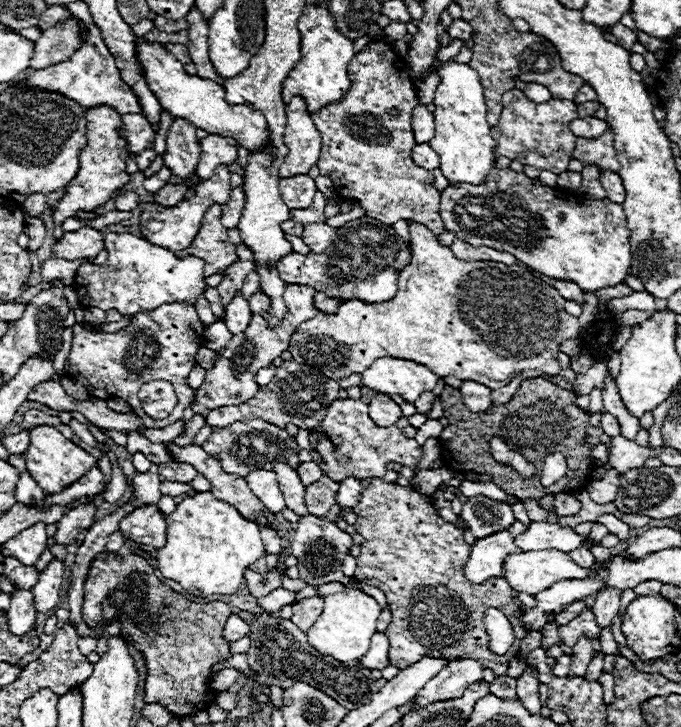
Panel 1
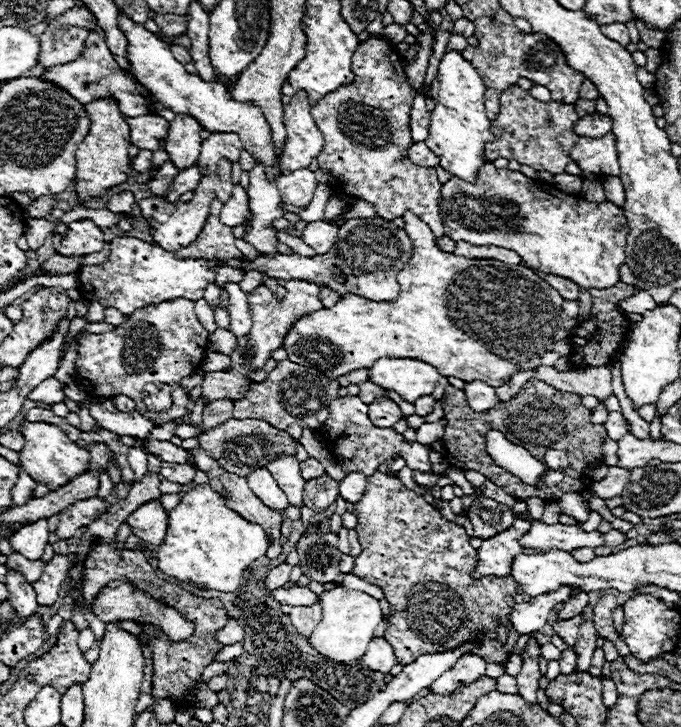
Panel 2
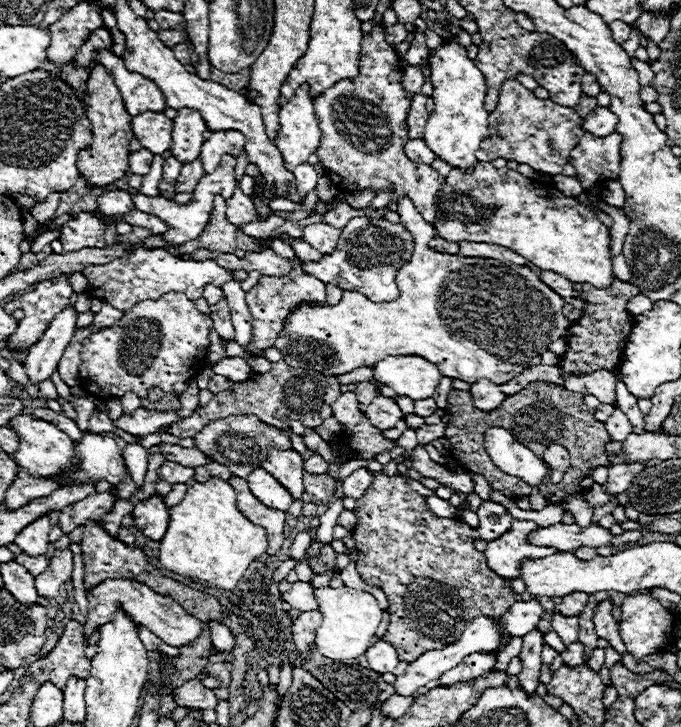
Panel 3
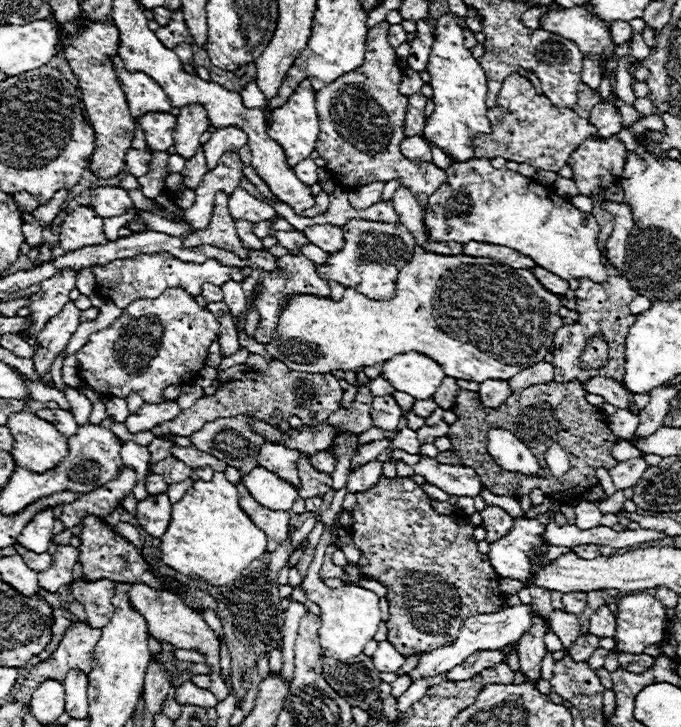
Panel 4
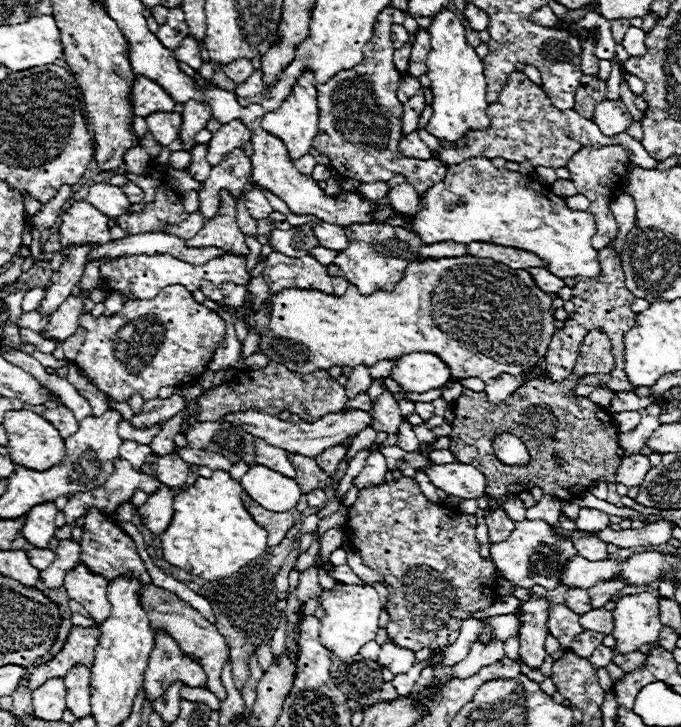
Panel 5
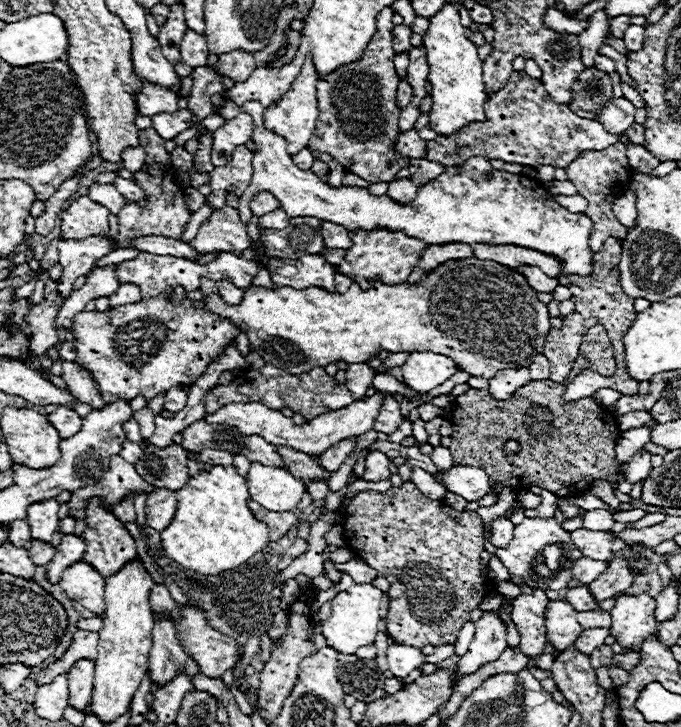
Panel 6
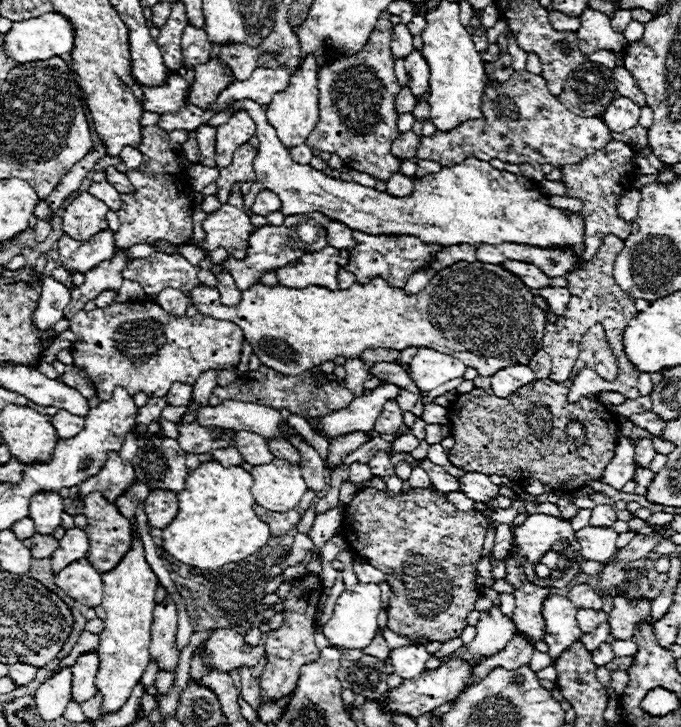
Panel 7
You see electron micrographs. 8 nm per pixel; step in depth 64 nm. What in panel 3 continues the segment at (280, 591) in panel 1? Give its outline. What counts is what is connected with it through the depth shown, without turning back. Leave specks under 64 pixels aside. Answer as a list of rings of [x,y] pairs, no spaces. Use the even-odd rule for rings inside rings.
[[[294,582],[292,588],[282,594],[282,600],[298,610],[316,610],[318,608],[312,586],[308,582]]]

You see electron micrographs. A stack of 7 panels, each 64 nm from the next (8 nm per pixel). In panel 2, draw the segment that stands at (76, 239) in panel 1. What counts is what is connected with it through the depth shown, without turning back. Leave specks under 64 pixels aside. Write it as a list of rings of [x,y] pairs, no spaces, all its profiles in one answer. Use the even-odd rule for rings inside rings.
[[[78,220],[70,224],[70,230],[64,234],[58,254],[62,256],[86,256],[100,252],[106,246],[104,232],[92,220]]]

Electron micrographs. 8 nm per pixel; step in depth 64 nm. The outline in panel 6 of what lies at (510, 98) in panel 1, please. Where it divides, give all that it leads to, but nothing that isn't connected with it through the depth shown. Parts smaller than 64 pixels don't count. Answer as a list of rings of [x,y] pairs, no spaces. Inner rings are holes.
[[[514,72],[508,78],[506,86],[490,96],[484,110],[488,122],[474,122],[472,126],[464,126],[464,130],[460,130],[460,134],[454,134],[452,138],[438,136],[436,140],[426,142],[428,160],[440,162],[444,166],[456,166],[472,156],[482,156],[488,160],[500,158],[504,162],[526,166],[544,164],[566,168],[584,150],[602,150],[606,146],[622,142],[626,146],[628,162],[634,170],[652,174],[654,168],[660,164],[660,160],[656,160],[644,146],[632,144],[624,134],[608,134],[598,120],[580,118],[570,108],[556,106],[556,102],[552,102],[548,92],[544,90],[544,84],[530,78],[526,72]]]

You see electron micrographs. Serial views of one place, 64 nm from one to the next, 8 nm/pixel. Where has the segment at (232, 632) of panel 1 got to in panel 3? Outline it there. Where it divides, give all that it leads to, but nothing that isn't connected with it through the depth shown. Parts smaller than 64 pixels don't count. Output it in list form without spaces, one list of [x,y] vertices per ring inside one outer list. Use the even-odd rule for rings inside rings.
[[[212,622],[210,624],[210,636],[212,636],[212,644],[214,644],[214,650],[230,650],[234,644],[236,644],[236,636],[232,634],[232,630],[224,624],[218,624],[218,622]]]

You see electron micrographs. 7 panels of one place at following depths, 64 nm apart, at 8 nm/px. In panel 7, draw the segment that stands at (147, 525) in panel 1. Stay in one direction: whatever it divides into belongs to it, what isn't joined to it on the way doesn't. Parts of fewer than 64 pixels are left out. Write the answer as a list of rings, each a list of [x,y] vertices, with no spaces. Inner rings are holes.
[[[152,490],[144,500],[144,512],[152,528],[166,528],[178,512],[178,498],[170,490]]]

